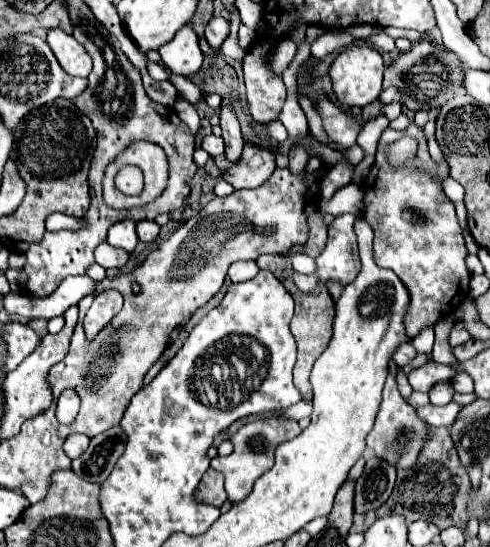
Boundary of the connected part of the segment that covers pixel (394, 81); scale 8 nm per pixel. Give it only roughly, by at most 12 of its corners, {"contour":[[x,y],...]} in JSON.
{"contour":[[418,41],[384,71],[410,111],[462,85],[456,53]]}

